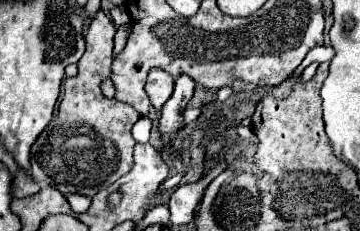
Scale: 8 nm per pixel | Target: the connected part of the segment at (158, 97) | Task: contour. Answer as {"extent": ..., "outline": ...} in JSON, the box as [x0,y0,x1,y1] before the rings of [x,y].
{"extent":[145,69,175,111],"outline":[[[151,69],[151,71],[149,71],[145,91],[147,91],[149,99],[151,99],[151,105],[153,105],[157,111],[159,111],[159,109],[165,105],[165,101],[171,97],[173,85],[175,85],[175,79],[173,79],[169,73],[165,73],[165,71],[161,71],[161,69]]]}

